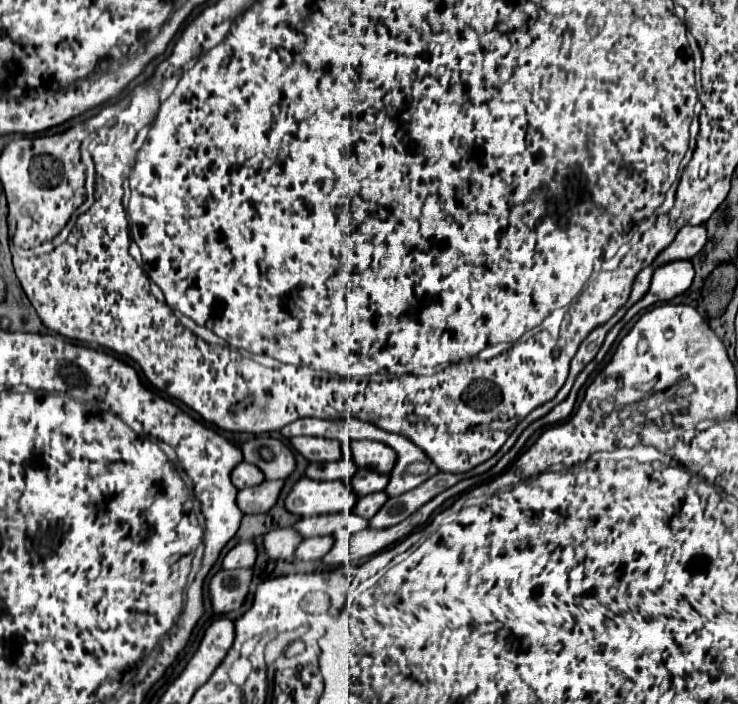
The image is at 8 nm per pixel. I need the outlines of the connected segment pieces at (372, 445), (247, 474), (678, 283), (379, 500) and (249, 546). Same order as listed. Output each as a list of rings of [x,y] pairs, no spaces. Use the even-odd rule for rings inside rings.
[[[358,440],[350,442],[350,446],[354,450],[354,462],[358,464],[358,468],[374,468],[388,474],[396,464],[396,452],[382,442]]]
[[[240,462],[232,472],[232,482],[234,482],[234,486],[238,490],[242,490],[242,488],[248,488],[248,486],[262,484],[264,474],[262,474],[262,470],[258,466],[248,464],[248,462]]]
[[[676,260],[676,262],[660,266],[654,272],[652,286],[650,286],[648,294],[628,310],[624,320],[630,320],[636,312],[646,310],[656,302],[666,302],[666,300],[672,300],[678,294],[686,292],[692,284],[692,278],[694,278],[694,268],[692,268],[692,262],[688,262],[688,260],[682,260],[682,262]]]
[[[378,492],[378,494],[374,494],[374,496],[364,496],[364,498],[358,500],[354,512],[356,512],[358,516],[364,516],[366,520],[370,520],[370,518],[384,506],[386,500],[388,500],[388,496],[386,496],[384,492]]]
[[[246,540],[246,542],[240,542],[236,544],[224,558],[222,566],[226,570],[232,570],[232,568],[252,568],[254,562],[256,562],[256,556],[258,556],[258,550],[256,550],[256,544],[252,540]]]

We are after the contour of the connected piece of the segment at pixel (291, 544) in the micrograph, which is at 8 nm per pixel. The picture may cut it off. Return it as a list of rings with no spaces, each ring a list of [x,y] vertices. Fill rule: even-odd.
[[[278,528],[264,536],[264,548],[268,556],[274,560],[294,556],[300,542],[302,542],[302,536],[294,532],[294,528]]]

